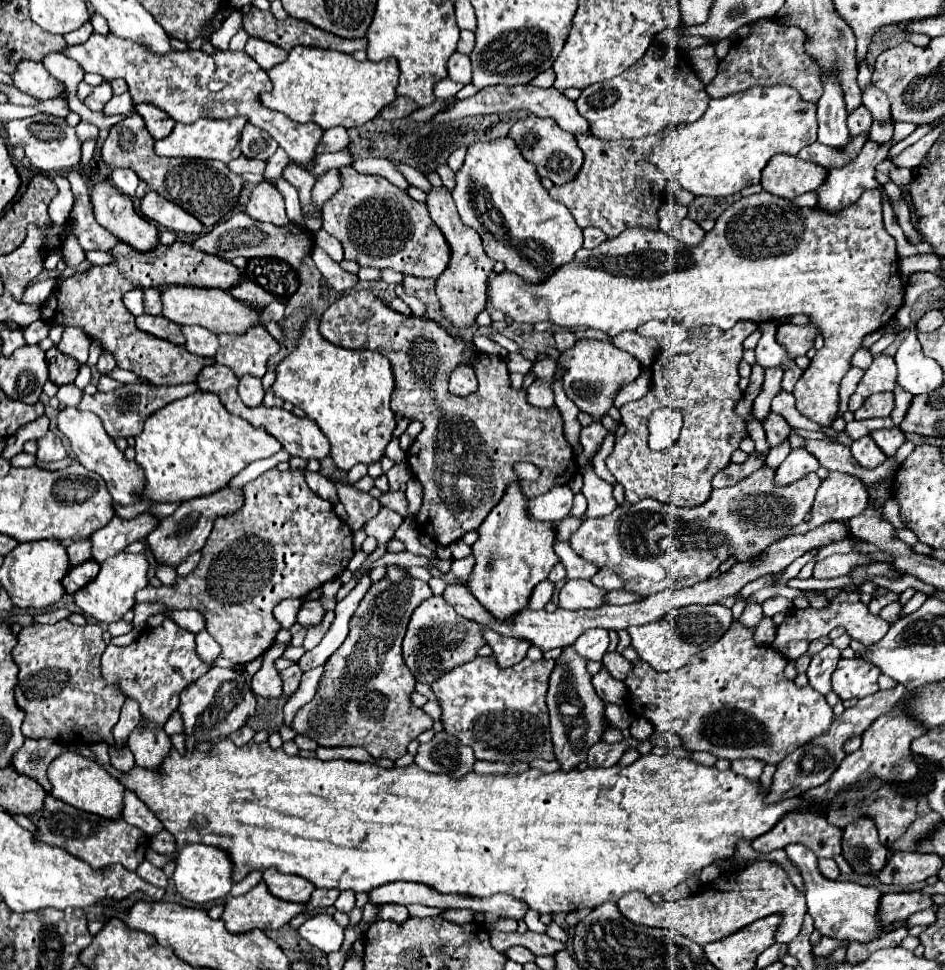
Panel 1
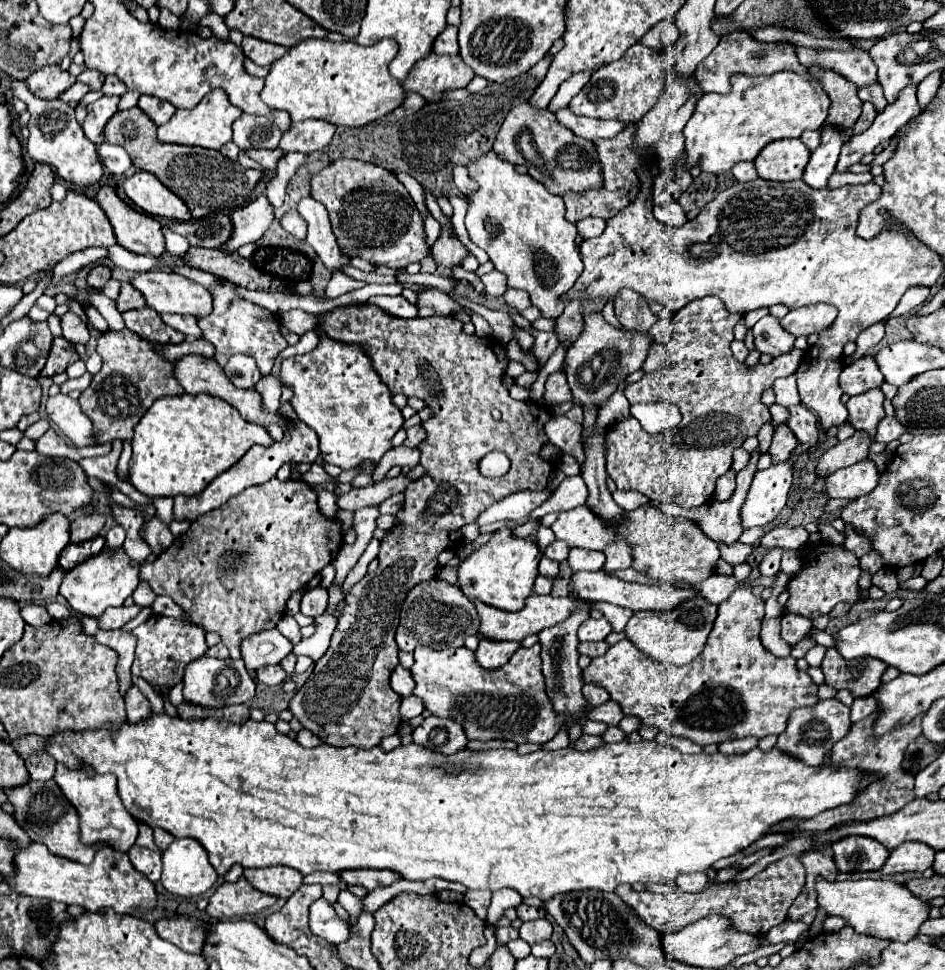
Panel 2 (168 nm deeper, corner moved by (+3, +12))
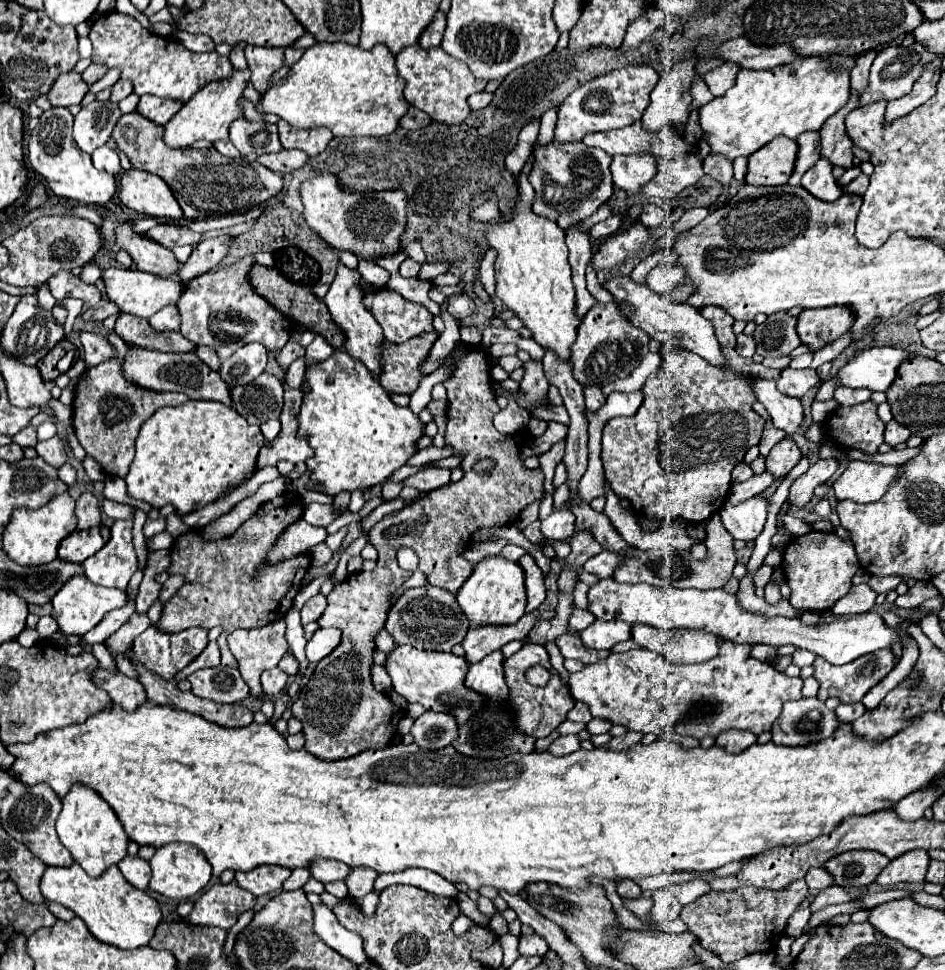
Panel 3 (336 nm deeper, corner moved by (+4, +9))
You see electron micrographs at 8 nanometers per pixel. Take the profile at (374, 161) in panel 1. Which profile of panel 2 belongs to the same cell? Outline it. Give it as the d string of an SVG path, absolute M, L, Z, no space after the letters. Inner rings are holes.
M396 173L396 177L398 177L398 179L402 179L402 183L406 185L406 191L408 191L408 193L410 193L410 197L414 199L414 203L416 203L416 207L418 207L418 211L420 211L422 219L426 219L428 207L426 207L426 199L424 199L424 193L422 193L422 187L418 185L418 181L416 181L414 177L406 175L406 173Z

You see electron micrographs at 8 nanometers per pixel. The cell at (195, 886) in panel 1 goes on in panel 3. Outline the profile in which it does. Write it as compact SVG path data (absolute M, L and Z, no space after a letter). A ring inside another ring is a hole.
M167 844L161 846L155 856L149 860L151 864L151 882L149 888L173 900L187 900L203 890L211 880L211 864L207 862L205 854L189 844Z

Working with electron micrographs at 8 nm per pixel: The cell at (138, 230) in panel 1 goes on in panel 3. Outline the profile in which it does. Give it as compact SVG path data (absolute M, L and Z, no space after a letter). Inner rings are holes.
M123 222L115 230L115 242L133 258L135 266L143 272L151 272L165 278L179 270L179 262L175 260L173 252L165 250L161 244L149 240L147 236L135 232L131 222Z

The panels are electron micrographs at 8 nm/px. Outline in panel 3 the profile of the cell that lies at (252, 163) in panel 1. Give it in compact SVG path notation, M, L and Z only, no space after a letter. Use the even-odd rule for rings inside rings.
M281 150L275 154L261 154L257 162L281 176L287 176L289 172L301 168L307 162L307 156L301 150Z

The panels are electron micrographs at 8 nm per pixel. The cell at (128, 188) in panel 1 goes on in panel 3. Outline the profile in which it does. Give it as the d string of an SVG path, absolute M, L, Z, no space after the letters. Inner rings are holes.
M101 146L93 152L93 164L99 168L99 170L105 170L113 176L121 174L121 164L119 164L119 154L117 150L109 148L109 146Z

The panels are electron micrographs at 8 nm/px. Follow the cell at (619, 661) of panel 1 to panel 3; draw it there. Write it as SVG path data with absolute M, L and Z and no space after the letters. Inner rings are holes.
M565 634L565 636L557 638L557 646L559 646L559 650L565 658L575 658L575 660L581 660L583 664L597 662L597 660L604 659L611 653L611 650L585 648L583 642L577 636L571 636L571 634Z

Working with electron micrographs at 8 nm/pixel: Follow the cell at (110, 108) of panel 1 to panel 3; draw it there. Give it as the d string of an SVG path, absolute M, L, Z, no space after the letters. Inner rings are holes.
M91 102L89 106L81 108L81 112L75 116L73 126L73 138L77 146L93 154L95 148L107 144L111 138L111 132L121 118L121 110L115 102Z

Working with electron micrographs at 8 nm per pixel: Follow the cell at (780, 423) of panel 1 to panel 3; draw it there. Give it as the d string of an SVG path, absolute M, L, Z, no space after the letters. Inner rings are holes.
M783 438L781 442L777 442L777 444L771 448L771 452L769 452L769 456L767 456L767 464L765 464L767 472L773 474L775 482L761 494L767 496L767 498L771 497L777 490L779 482L785 478L785 474L787 474L799 460L801 460L801 450L799 450L799 446L797 446L791 438Z

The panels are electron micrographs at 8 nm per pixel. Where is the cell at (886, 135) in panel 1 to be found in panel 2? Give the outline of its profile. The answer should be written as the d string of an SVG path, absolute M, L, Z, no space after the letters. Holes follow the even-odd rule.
M874 81L874 85L858 87L858 97L860 97L862 101L870 101L870 103L874 103L874 107L876 107L878 111L882 111L882 109L888 105L888 101L884 99L882 87L880 87L876 81Z

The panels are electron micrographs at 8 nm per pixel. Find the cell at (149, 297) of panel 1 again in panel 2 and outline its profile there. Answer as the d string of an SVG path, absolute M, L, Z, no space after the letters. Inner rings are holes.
M122 283L122 293L118 295L118 301L116 301L116 309L120 313L124 311L130 311L130 309L138 309L138 307L144 307L144 297L142 293L138 293L130 283Z

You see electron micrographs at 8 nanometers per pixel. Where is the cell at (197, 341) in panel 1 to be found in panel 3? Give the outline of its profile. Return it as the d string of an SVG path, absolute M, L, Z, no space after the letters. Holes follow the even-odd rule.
M169 306L169 308L161 310L161 312L157 312L155 316L149 318L149 324L155 330L173 330L173 332L179 332L179 328L181 328L181 316L179 316L177 306Z

